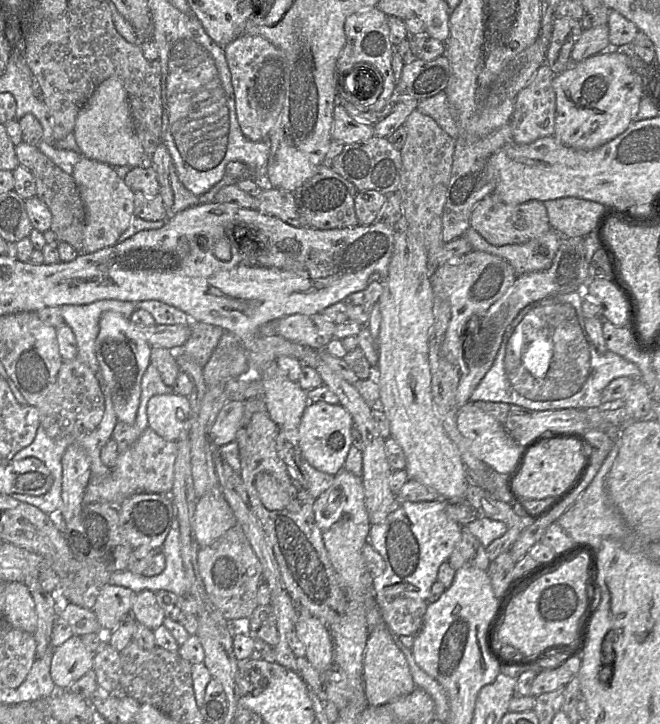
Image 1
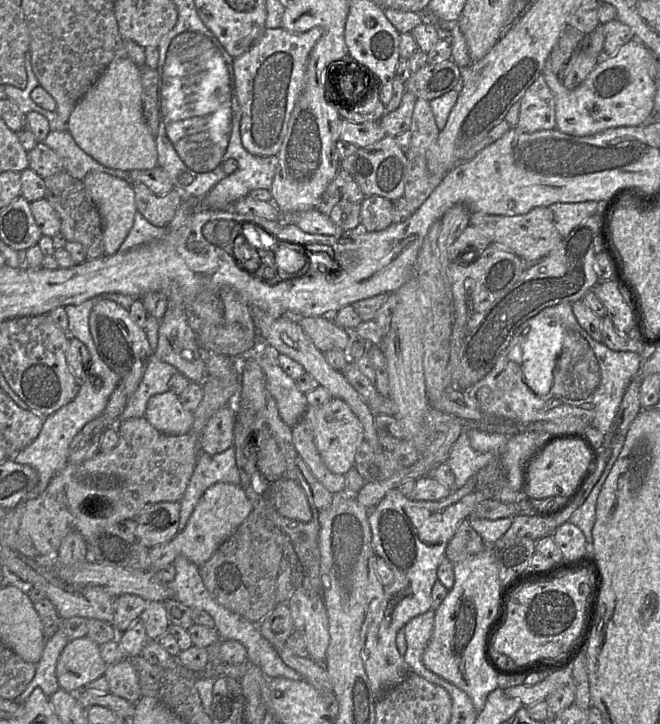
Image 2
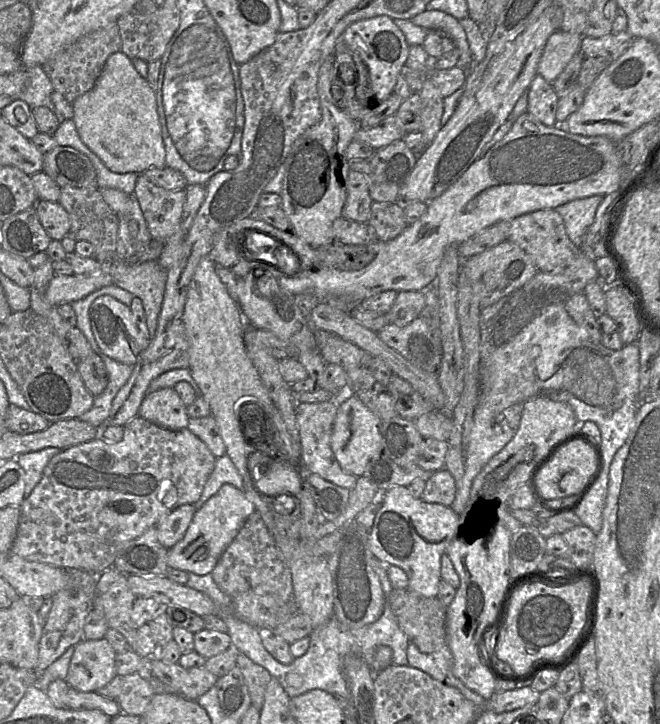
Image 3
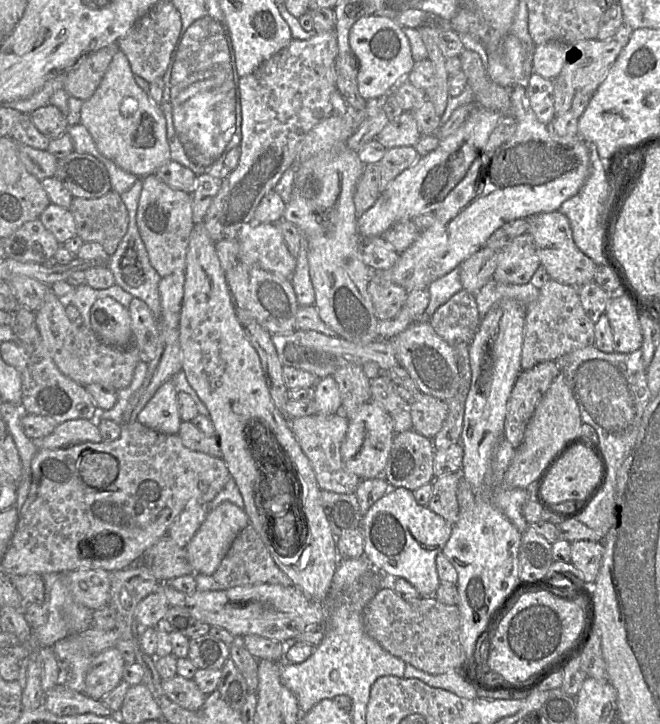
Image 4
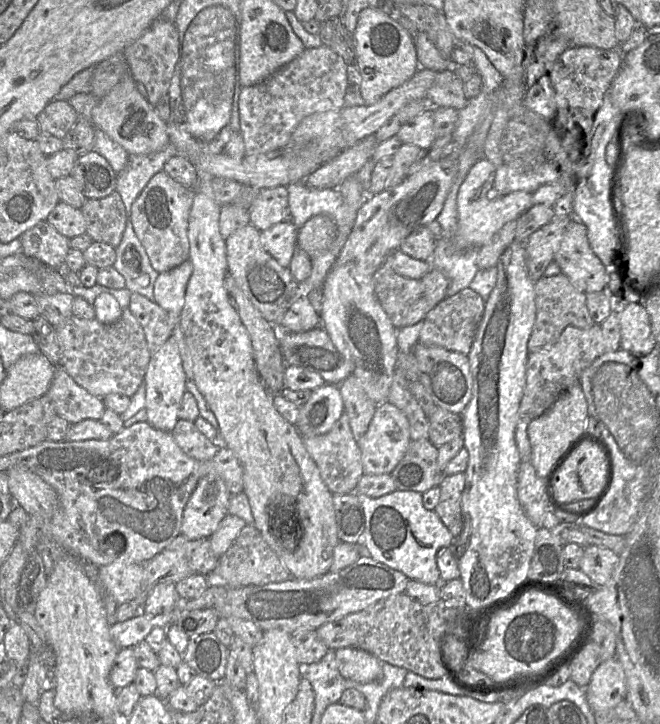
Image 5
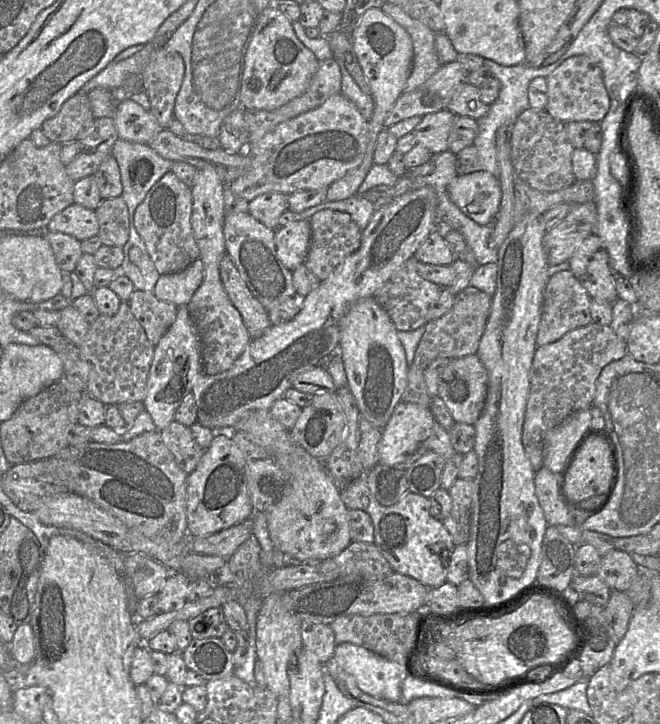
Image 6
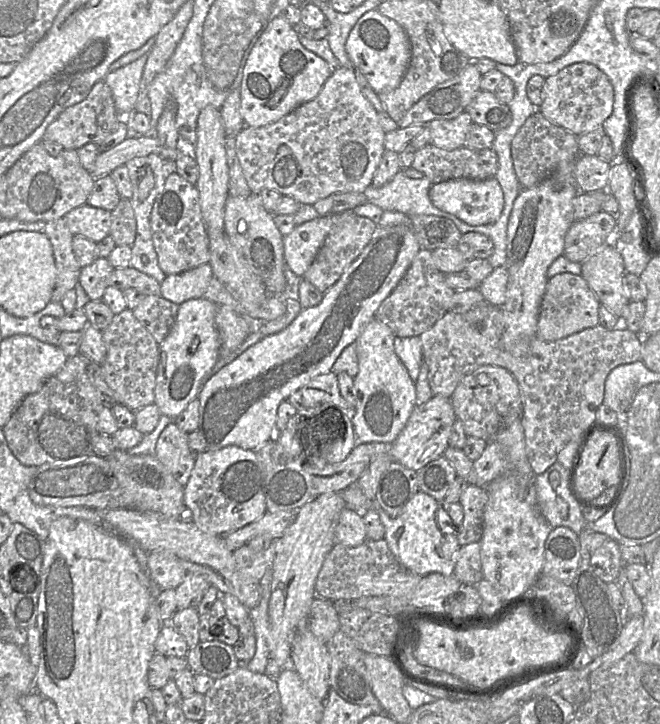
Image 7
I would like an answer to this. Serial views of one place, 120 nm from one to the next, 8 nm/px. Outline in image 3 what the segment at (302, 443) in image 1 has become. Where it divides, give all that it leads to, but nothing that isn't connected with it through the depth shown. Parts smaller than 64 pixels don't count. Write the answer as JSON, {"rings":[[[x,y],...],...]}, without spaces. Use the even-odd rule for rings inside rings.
{"rings":[[[347,394],[338,402],[330,445],[341,468],[356,477],[363,476],[367,464],[382,453],[381,419],[354,394]]]}

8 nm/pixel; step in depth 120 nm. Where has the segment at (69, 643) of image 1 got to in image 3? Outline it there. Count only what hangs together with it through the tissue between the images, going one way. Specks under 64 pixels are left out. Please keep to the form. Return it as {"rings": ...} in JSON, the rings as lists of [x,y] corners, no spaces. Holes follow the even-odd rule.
{"rings":[[[83,639],[74,646],[66,682],[83,692],[97,692],[116,676],[116,651],[103,639]]]}

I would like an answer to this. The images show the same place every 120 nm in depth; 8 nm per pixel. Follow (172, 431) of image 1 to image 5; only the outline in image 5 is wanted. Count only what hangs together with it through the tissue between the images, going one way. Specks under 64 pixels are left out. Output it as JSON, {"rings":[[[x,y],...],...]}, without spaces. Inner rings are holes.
{"rings":[[[173,331],[159,350],[152,354],[144,375],[145,409],[149,424],[159,430],[172,432],[179,419],[177,413],[186,391],[186,381],[187,376],[183,368],[179,345]]]}

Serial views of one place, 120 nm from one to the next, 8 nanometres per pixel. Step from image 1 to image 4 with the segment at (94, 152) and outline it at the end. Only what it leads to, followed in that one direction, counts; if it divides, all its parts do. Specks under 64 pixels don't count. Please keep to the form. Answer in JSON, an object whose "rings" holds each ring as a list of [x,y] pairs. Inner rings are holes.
{"rings":[[[121,49],[113,56],[94,94],[82,102],[81,124],[88,129],[104,156],[139,178],[155,173],[171,160],[165,115],[137,85],[128,58]]]}

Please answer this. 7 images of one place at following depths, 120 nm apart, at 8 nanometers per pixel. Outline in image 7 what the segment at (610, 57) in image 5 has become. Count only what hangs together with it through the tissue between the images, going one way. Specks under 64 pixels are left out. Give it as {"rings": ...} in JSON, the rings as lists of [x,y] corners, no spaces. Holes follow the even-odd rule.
{"rings":[[[578,62],[546,78],[542,100],[539,111],[545,118],[574,135],[580,136],[602,127],[603,122],[612,114],[614,89],[608,76],[597,66],[587,62]]]}

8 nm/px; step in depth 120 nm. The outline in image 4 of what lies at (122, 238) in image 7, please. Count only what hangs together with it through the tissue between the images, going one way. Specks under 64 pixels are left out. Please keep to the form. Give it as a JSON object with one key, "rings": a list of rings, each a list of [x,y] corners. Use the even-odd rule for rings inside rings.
{"rings":[[[114,190],[94,199],[73,198],[69,208],[76,222],[77,235],[84,242],[97,242],[111,256],[115,253],[122,238],[128,231],[129,215],[120,194]]]}

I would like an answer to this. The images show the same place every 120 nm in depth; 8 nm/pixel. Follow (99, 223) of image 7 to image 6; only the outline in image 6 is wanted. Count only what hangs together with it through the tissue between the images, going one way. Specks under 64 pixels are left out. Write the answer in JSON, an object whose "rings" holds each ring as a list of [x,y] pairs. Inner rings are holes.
{"rings":[[[73,203],[57,213],[47,228],[49,231],[68,234],[82,241],[96,236],[99,224],[94,210]]]}

